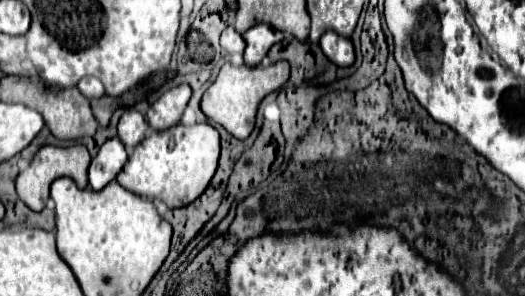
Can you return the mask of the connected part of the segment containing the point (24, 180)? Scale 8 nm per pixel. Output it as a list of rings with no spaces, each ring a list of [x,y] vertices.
[[[72,145],[72,147],[42,147],[36,157],[32,159],[30,167],[20,171],[16,179],[16,191],[18,197],[32,209],[32,211],[42,211],[46,201],[48,201],[48,189],[52,181],[60,177],[70,177],[76,181],[80,189],[88,187],[88,167],[90,167],[90,153],[84,145]]]

